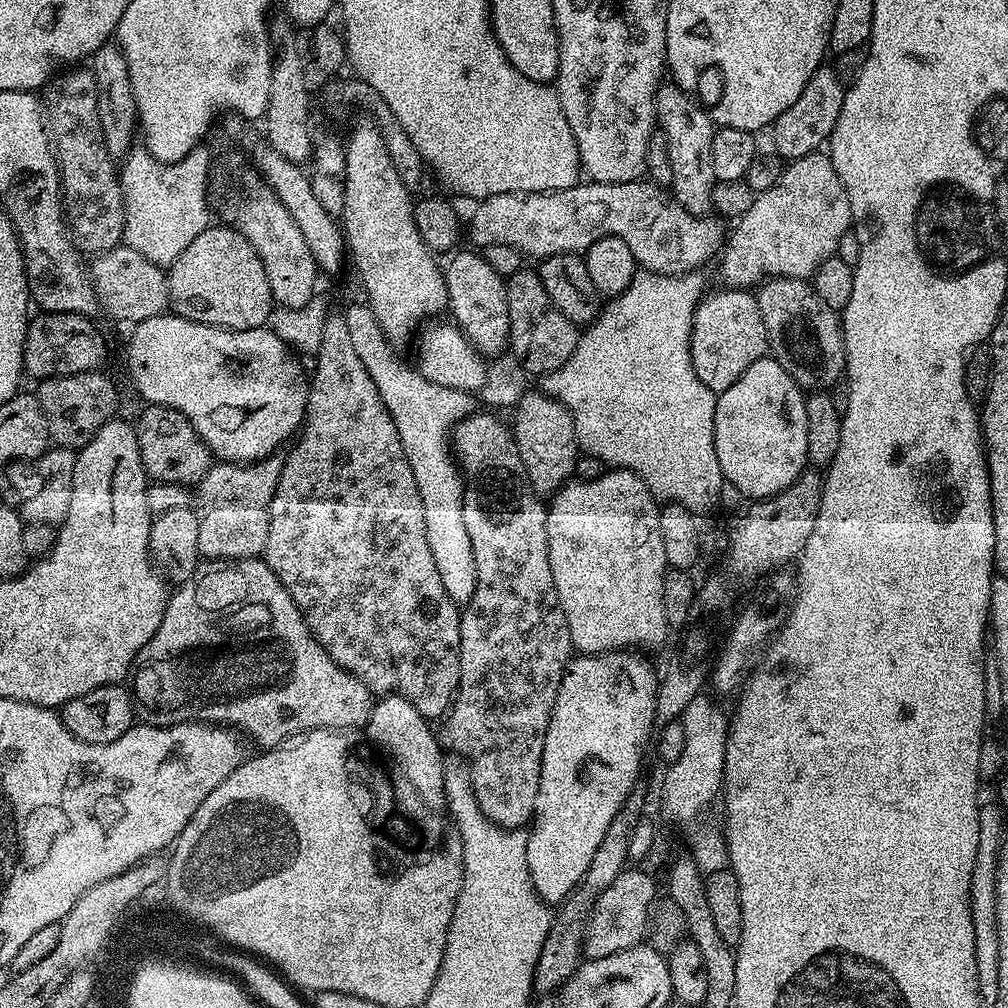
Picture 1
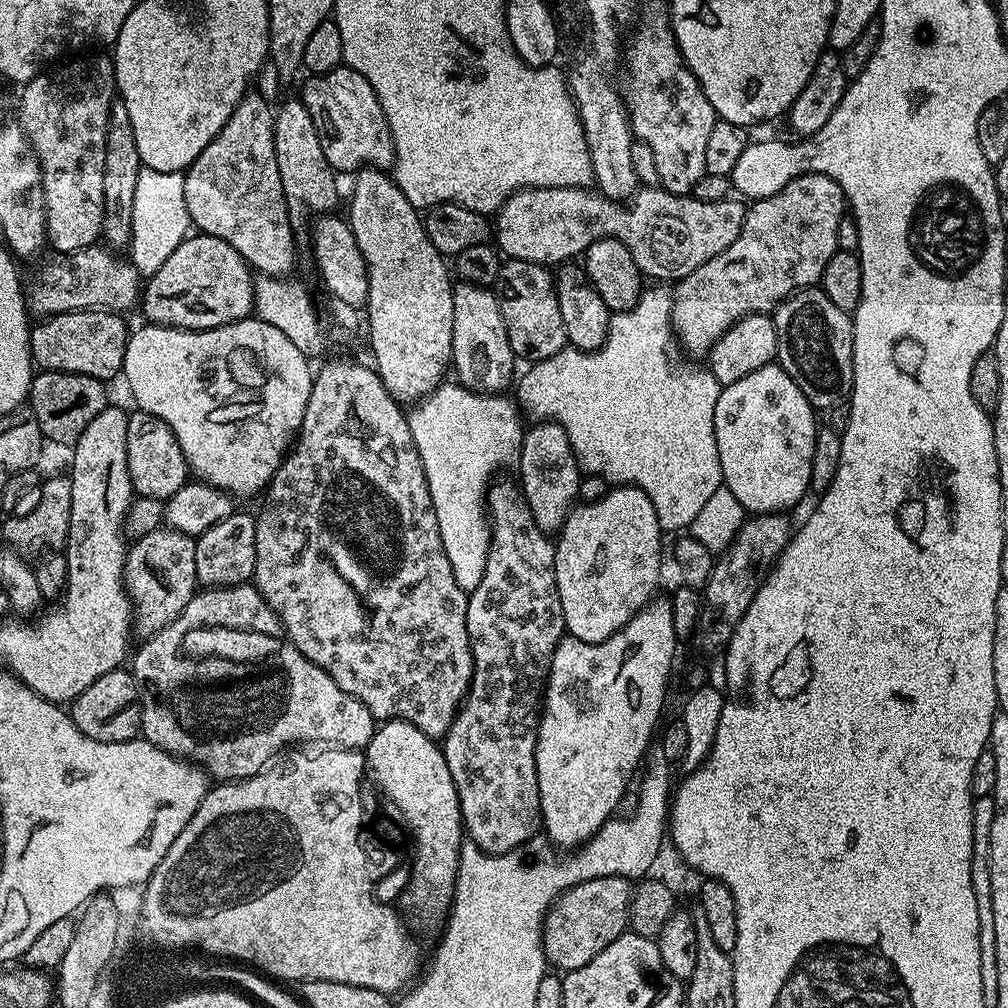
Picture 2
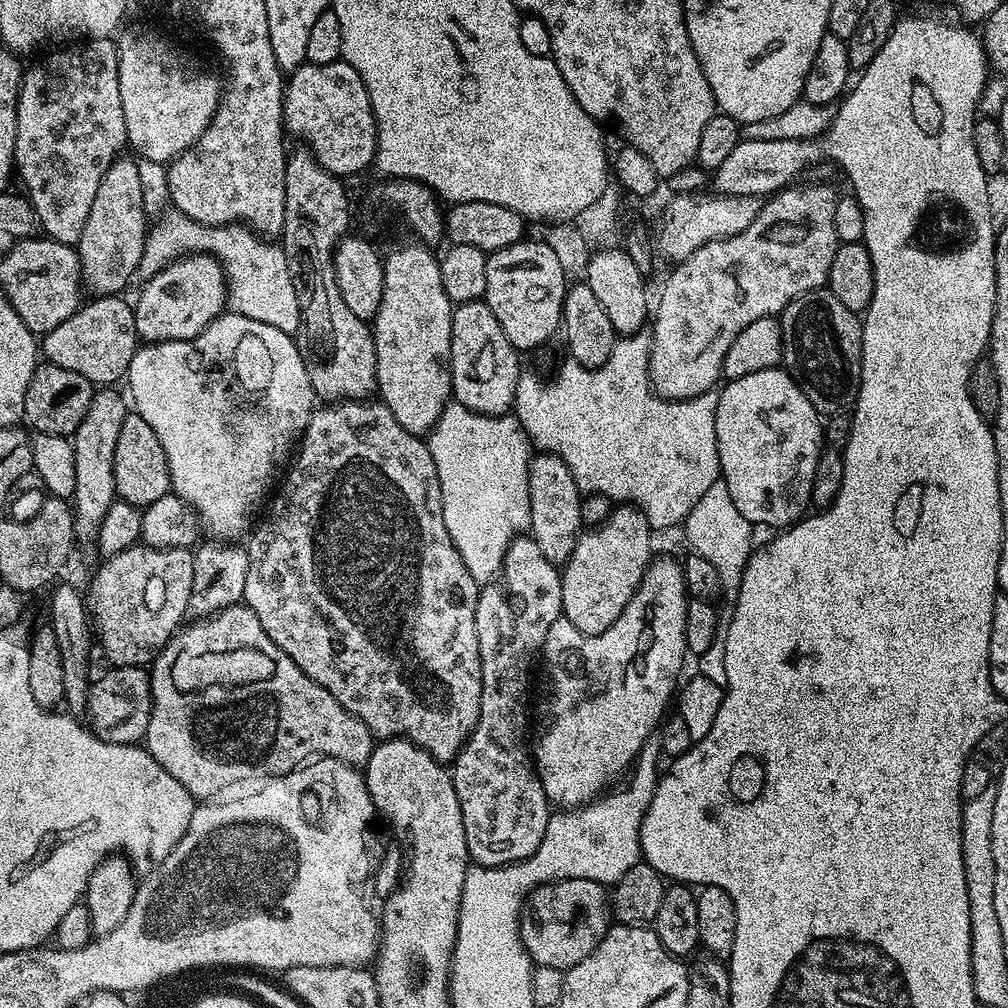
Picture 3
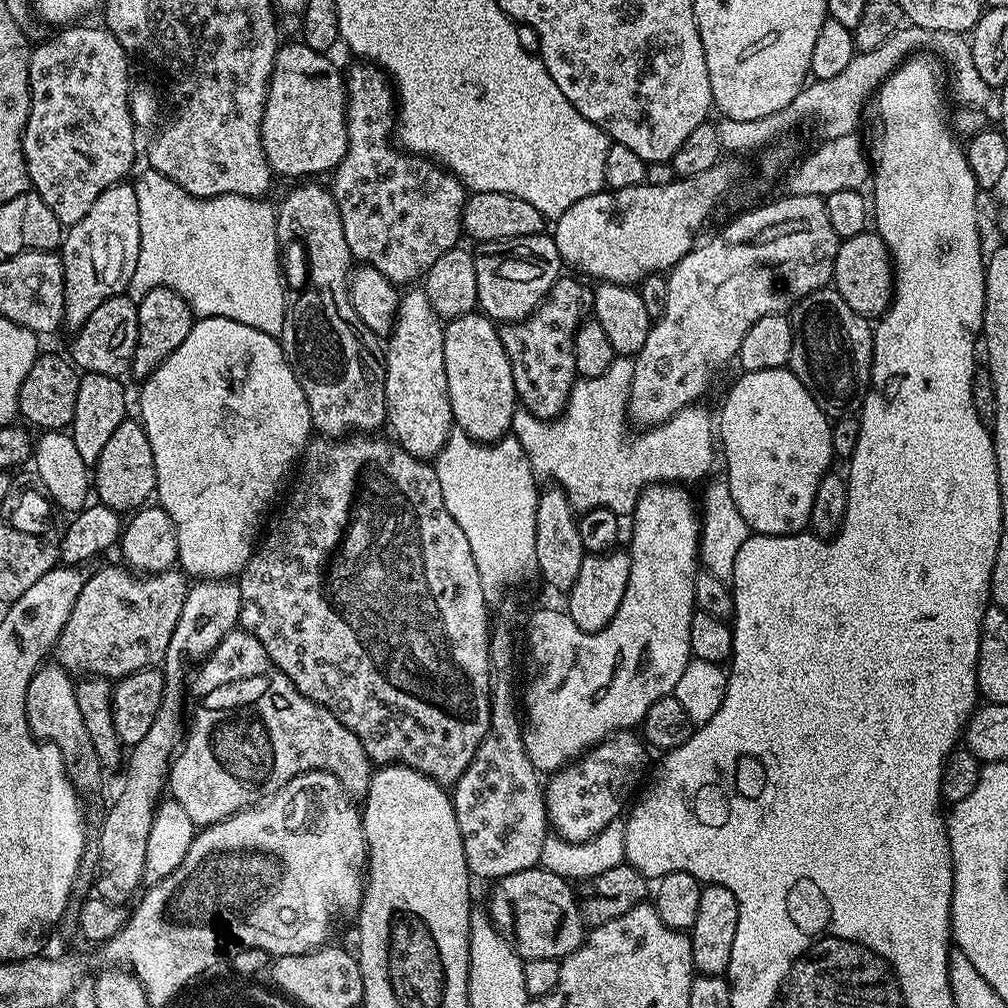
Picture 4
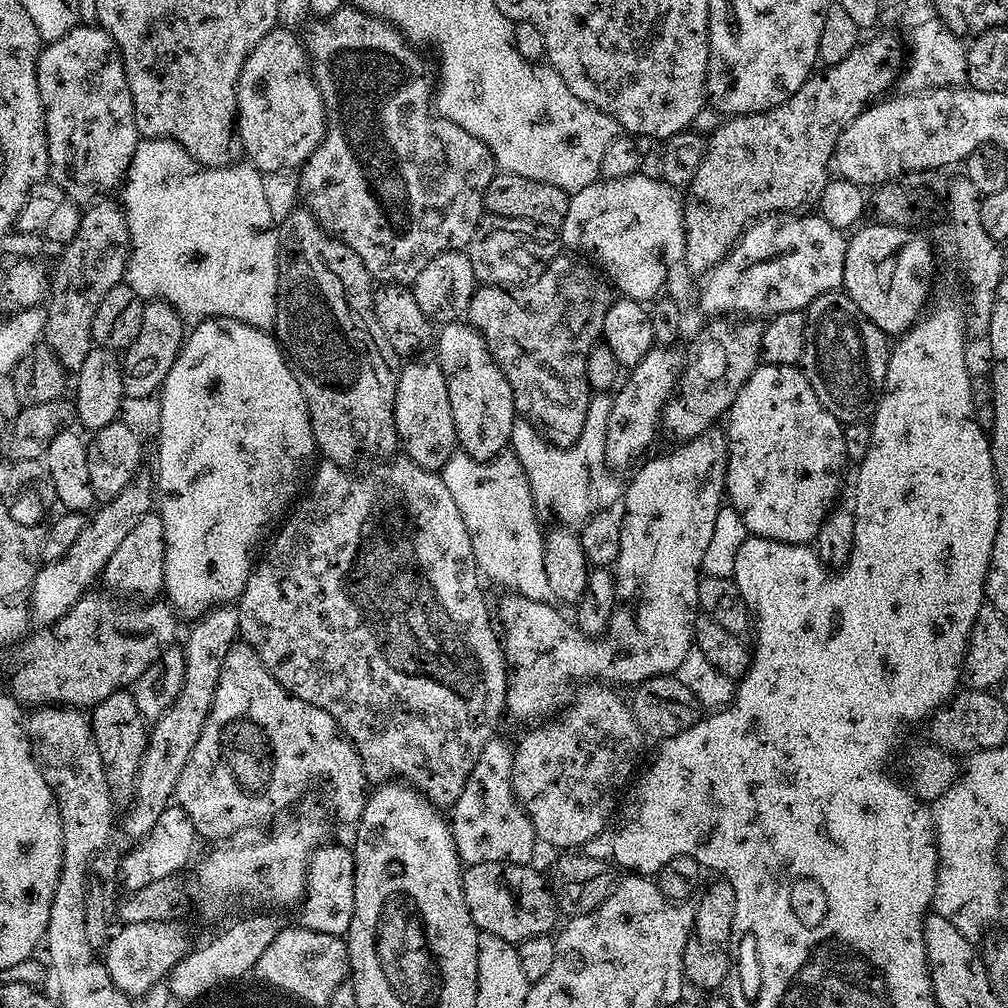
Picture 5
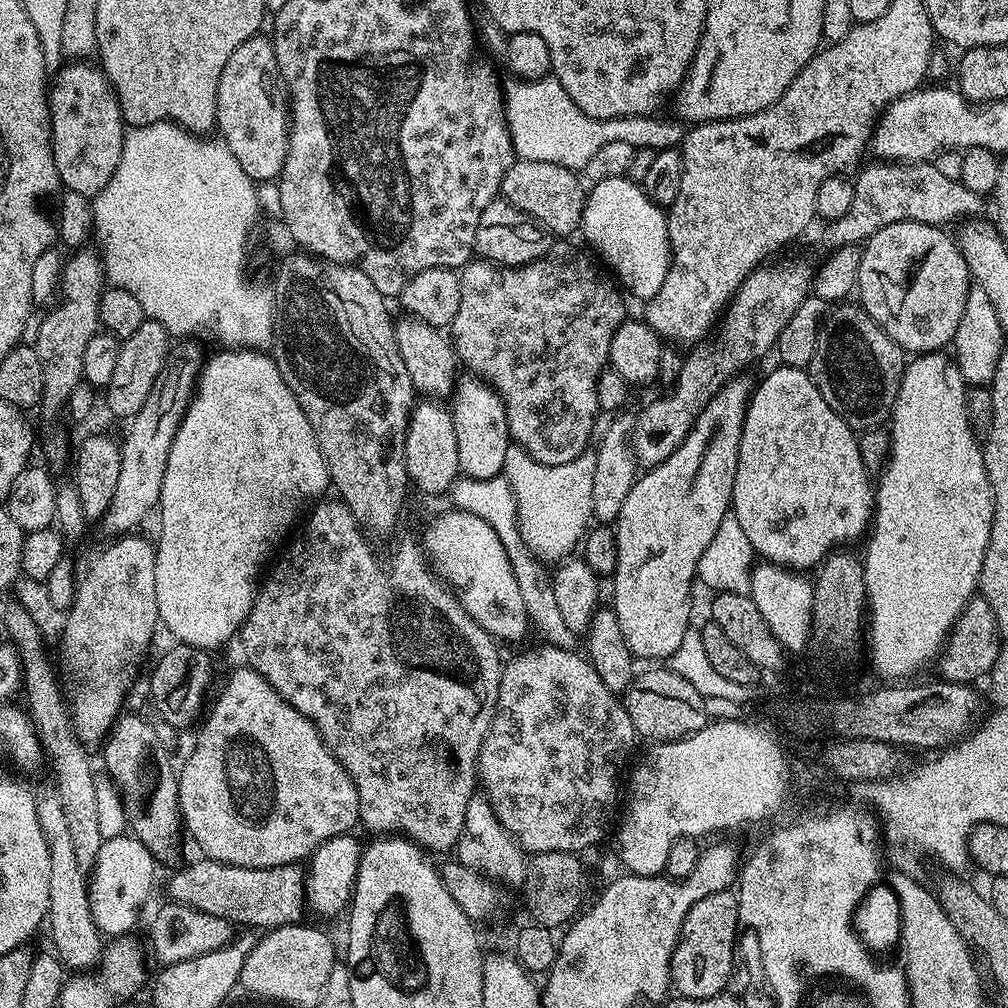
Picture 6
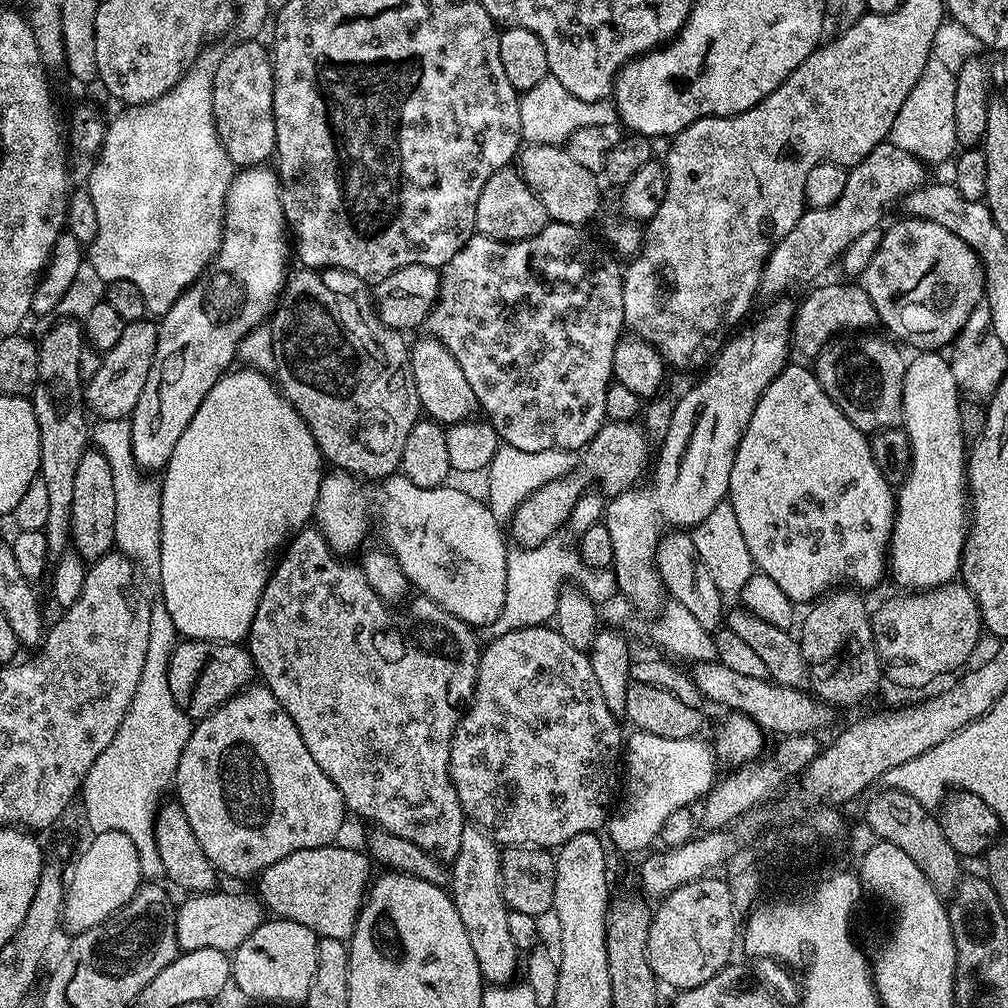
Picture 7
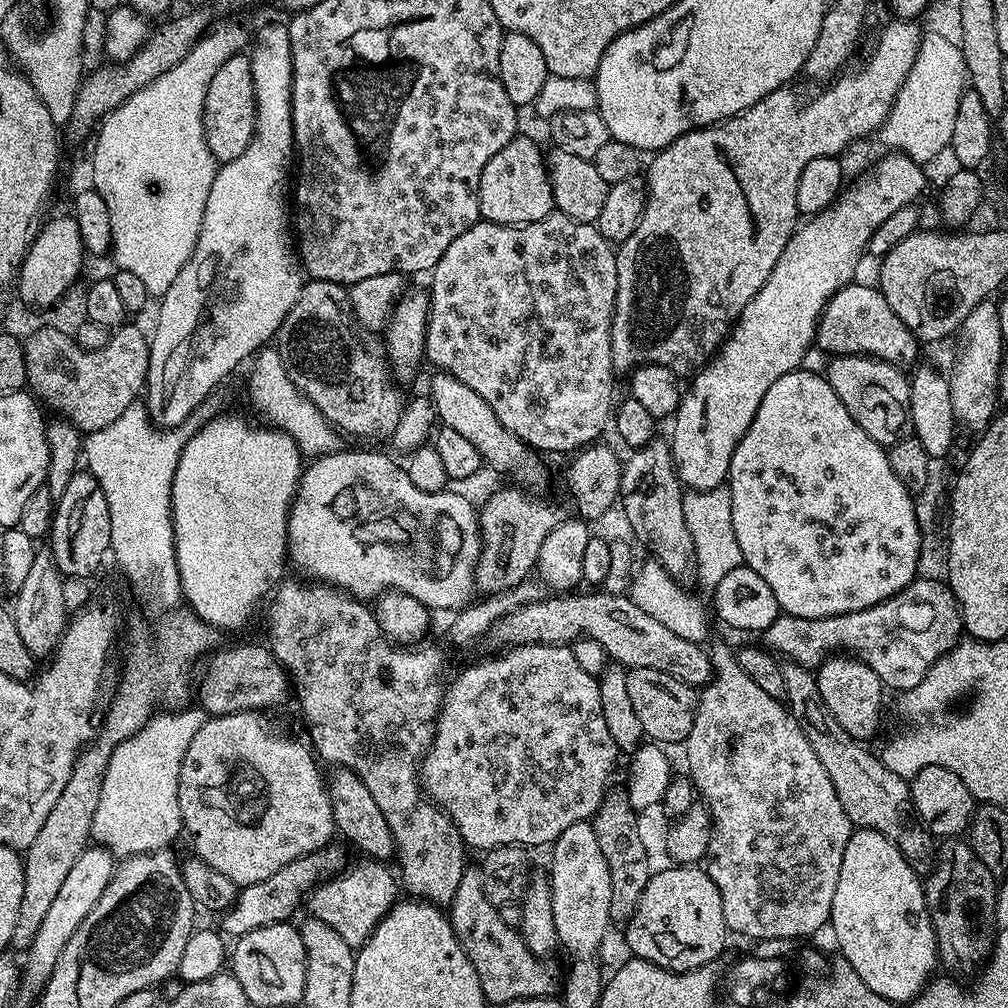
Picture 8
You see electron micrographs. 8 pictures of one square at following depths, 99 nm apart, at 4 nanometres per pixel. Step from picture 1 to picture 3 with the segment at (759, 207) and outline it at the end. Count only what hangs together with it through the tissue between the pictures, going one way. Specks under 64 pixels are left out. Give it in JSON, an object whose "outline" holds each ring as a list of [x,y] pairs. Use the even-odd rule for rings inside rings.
{"outline":[[[812,184],[809,188],[796,187],[789,186],[775,193],[765,203],[758,216],[754,218],[754,222],[750,223],[750,226],[737,236],[727,237],[725,240],[710,241],[708,244],[702,245],[701,248],[694,250],[688,258],[679,261],[673,267],[676,269],[669,274],[668,281],[665,282],[664,289],[660,292],[660,301],[657,304],[655,301],[654,319],[650,324],[652,345],[648,355],[648,381],[652,383],[653,392],[661,400],[689,400],[695,396],[701,396],[704,392],[713,391],[721,383],[724,374],[726,350],[730,350],[734,338],[738,338],[738,334],[742,334],[742,330],[746,330],[746,326],[750,326],[750,322],[758,322],[758,318],[766,318],[767,316],[779,317],[785,306],[792,300],[797,300],[798,297],[807,292],[823,289],[827,285],[830,262],[834,262],[834,254],[838,247],[838,241],[834,234],[834,206],[836,205],[838,192],[837,189],[832,189],[828,184]]]}

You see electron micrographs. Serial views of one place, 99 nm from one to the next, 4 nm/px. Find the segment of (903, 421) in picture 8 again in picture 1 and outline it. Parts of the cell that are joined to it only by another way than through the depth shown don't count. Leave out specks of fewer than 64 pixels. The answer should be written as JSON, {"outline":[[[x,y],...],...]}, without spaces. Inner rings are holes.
{"outline":[[[790,276],[769,278],[759,285],[755,293],[758,310],[762,310],[762,322],[766,322],[768,347],[771,359],[776,360],[786,374],[804,390],[828,390],[831,384],[841,383],[846,372],[844,363],[844,329],[837,309],[826,306],[807,279],[793,280]]]}

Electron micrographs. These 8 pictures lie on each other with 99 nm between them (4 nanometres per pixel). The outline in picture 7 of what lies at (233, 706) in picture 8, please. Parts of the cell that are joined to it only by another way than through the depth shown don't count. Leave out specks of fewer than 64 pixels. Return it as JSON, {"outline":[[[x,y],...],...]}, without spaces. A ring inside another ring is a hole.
{"outline":[[[181,639],[172,652],[168,663],[168,685],[174,702],[193,721],[199,722],[209,716],[214,710],[218,710],[232,696],[237,696],[249,687],[254,680],[252,656],[247,647],[240,644],[225,644],[219,640],[190,640]]]}

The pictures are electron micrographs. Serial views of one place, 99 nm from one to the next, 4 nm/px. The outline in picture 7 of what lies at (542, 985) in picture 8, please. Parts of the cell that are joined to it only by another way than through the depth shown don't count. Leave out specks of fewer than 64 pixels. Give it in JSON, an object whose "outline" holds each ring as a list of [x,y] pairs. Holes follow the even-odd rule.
{"outline":[[[468,822],[462,830],[462,843],[458,845],[456,859],[450,864],[450,895],[458,910],[458,918],[462,918],[462,926],[466,926],[466,934],[470,937],[470,946],[474,949],[474,958],[478,958],[478,970],[489,985],[503,986],[513,983],[516,976],[516,956],[518,950],[514,946],[514,938],[510,938],[510,929],[506,918],[510,911],[502,894],[502,874],[500,873],[501,845],[497,844],[483,828]]]}

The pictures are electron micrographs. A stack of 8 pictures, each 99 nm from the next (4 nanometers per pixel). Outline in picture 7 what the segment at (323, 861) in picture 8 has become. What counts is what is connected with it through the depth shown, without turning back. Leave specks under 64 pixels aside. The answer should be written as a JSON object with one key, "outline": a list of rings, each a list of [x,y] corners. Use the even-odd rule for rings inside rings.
{"outline":[[[213,890],[210,892],[201,892],[187,897],[184,905],[175,909],[176,913],[176,937],[181,952],[193,952],[194,950],[218,950],[229,954],[236,951],[258,926],[263,924],[266,919],[265,909],[262,907],[259,899],[255,895],[247,896],[244,892],[220,892]]]}

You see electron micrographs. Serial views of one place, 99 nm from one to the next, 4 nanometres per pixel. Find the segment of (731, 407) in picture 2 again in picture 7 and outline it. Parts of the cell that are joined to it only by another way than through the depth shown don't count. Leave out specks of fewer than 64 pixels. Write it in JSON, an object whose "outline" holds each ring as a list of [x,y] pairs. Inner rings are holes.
{"outline":[[[789,363],[780,371],[778,378],[766,386],[762,398],[758,398],[758,406],[754,406],[754,414],[750,418],[750,426],[746,426],[746,434],[742,434],[742,442],[734,454],[734,470],[730,470],[730,486],[726,497],[732,505],[734,518],[738,518],[738,527],[742,530],[742,538],[746,538],[746,550],[750,550],[753,565],[763,575],[782,589],[782,594],[797,605],[807,605],[835,589],[843,580],[849,580],[849,585],[857,589],[872,588],[883,576],[886,576],[886,553],[890,548],[892,538],[892,523],[896,520],[896,497],[893,485],[886,482],[882,470],[878,470],[878,462],[874,462],[874,454],[870,454],[870,439],[822,390],[815,371],[811,367],[803,368],[800,364]]]}

